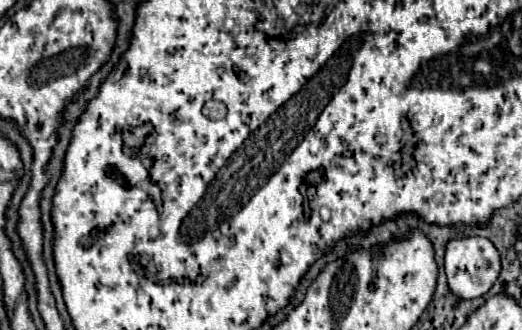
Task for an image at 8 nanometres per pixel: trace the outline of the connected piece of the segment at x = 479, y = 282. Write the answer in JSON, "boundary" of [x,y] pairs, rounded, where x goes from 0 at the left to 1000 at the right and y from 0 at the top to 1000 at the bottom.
{"boundary":[[[916,712],[870,718],[854,742],[851,803],[854,803],[854,839],[866,888],[885,906],[904,906],[904,900],[923,900],[950,852],[958,827],[958,773],[950,748],[927,718],[916,718]]]}

